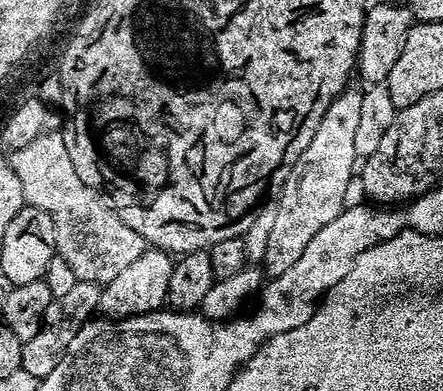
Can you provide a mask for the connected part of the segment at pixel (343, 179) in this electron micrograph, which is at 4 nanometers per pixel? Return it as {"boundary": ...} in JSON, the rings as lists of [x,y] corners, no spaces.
{"boundary":[[[355,85],[345,87],[322,117],[318,129],[314,129],[310,145],[302,149],[302,157],[298,157],[280,188],[274,203],[277,216],[270,238],[266,240],[266,253],[262,260],[263,270],[269,276],[286,273],[286,269],[302,257],[302,252],[317,235],[318,229],[330,225],[330,221],[334,221],[334,217],[338,217],[349,202],[348,186],[354,183],[358,171],[354,139],[358,121],[361,120],[363,95],[364,91]]]}

